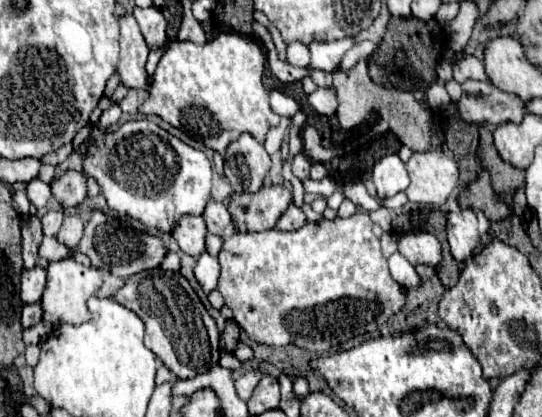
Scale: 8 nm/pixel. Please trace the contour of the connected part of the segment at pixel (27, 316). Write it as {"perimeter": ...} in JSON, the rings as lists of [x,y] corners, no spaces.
{"perimeter":[[[32,303],[32,305],[24,305],[22,307],[22,329],[28,329],[36,323],[40,323],[40,305],[38,303]]]}

